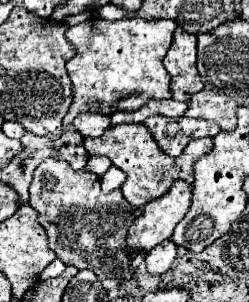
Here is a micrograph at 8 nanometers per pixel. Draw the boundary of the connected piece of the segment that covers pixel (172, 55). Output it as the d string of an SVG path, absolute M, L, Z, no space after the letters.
M180 26L174 30L174 40L164 56L164 68L172 76L172 98L188 102L204 88L196 70L196 36L184 32Z

